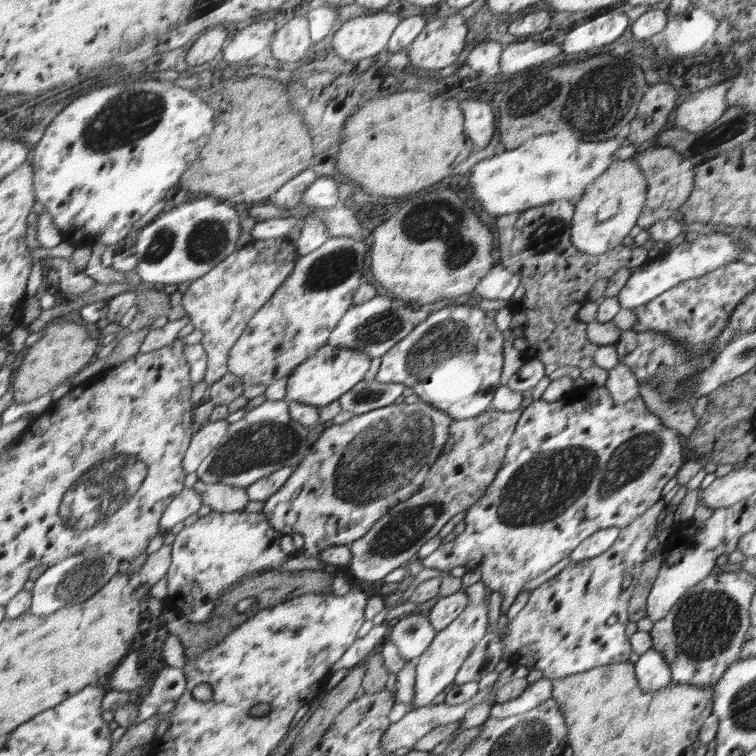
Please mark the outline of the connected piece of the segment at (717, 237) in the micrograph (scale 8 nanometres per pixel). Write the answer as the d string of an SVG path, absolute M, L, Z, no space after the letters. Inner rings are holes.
M714 232L708 235L700 234L694 241L684 241L679 246L676 246L674 250L668 251L662 260L656 260L648 264L648 266L644 266L644 268L640 267L635 270L631 273L627 284L617 295L621 308L633 309L638 306L648 305L648 302L662 296L662 294L667 293L670 289L675 289L682 282L699 278L706 273L711 273L714 269L719 269L722 265L727 265L728 262L737 261L736 258L744 250L740 250L732 242L731 237Z

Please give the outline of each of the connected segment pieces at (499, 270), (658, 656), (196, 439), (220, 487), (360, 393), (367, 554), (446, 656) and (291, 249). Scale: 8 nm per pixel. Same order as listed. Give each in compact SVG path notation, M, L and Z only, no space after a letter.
M503 265L492 269L477 286L475 294L486 300L505 300L516 293L520 283L520 276L517 269L510 269Z
M652 648L640 654L634 665L640 690L644 692L656 693L656 690L664 689L672 681L671 667L661 651Z
M224 418L215 422L209 421L192 436L186 456L183 458L183 469L187 474L192 474L199 467L199 464L215 448L228 431L228 422Z
M197 480L193 489L200 494L202 505L208 505L212 511L218 513L244 511L246 505L250 502L244 488L234 488L234 486L226 486L224 484L208 484Z
M362 380L346 394L338 398L342 411L353 412L355 416L394 404L398 396L406 394L407 387L401 382L380 382Z
M522 407L514 412L488 408L478 417L456 420L456 426L452 426L452 442L448 442L448 454L440 458L440 466L436 466L436 474L428 478L428 486L424 486L424 490L420 490L416 498L410 498L408 503L400 503L387 511L371 526L368 534L364 534L364 538L350 544L352 560L349 565L355 578L372 583L382 580L388 572L419 554L422 544L427 544L444 530L452 518L460 518L464 510L466 512L480 503L480 498L504 466L522 411Z
M480 580L466 588L468 605L444 630L434 636L430 646L422 653L417 661L415 672L415 698L413 709L430 705L448 684L455 682L455 676L462 668L463 662L470 656L476 644L488 632L488 600L486 600L486 585Z
M287 236L266 240L255 239L228 256L215 269L210 269L204 276L192 281L183 294L181 305L184 312L190 316L190 324L203 332L200 343L207 357L204 382L214 384L230 372L227 361L231 349L246 332L248 320L280 288L299 258L297 245Z

